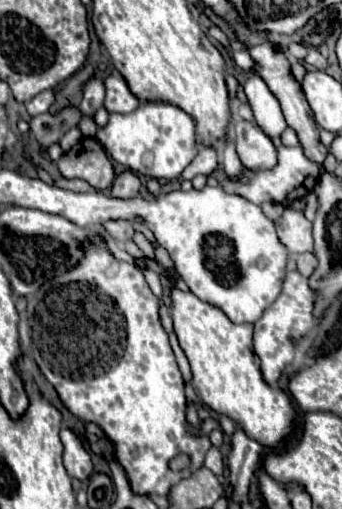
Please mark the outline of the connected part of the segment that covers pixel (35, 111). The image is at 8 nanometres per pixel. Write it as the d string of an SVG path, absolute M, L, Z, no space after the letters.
M44 90L44 92L40 92L40 94L34 96L30 102L26 102L28 114L30 114L30 116L38 116L38 114L48 112L48 108L54 104L54 100L56 100L56 92L54 92L54 90Z

